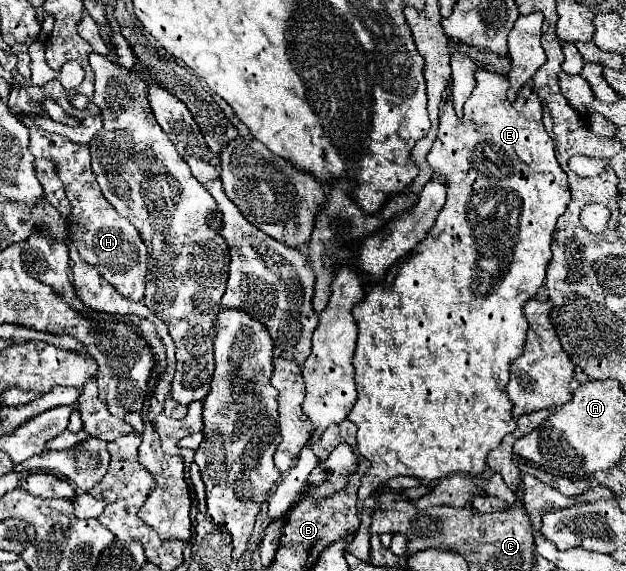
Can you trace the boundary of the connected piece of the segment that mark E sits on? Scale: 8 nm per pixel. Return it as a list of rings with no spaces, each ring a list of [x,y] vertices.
[[[476,70],[476,88],[468,102],[464,104],[464,116],[458,118],[454,112],[454,106],[450,102],[450,88],[444,96],[444,106],[440,110],[440,130],[434,140],[432,150],[428,152],[426,160],[432,168],[432,178],[444,178],[446,182],[446,202],[442,210],[436,216],[434,226],[426,234],[424,240],[418,242],[418,246],[410,252],[410,256],[404,262],[396,262],[388,268],[384,280],[370,280],[368,274],[358,272],[364,278],[364,298],[358,302],[352,310],[352,316],[358,324],[358,340],[356,340],[356,352],[354,352],[354,380],[358,390],[358,400],[352,406],[348,420],[352,420],[358,426],[356,442],[358,452],[372,462],[370,470],[362,476],[362,484],[358,490],[358,502],[364,502],[368,494],[378,488],[380,484],[388,482],[394,476],[416,476],[420,480],[438,480],[442,476],[448,476],[450,472],[470,472],[478,474],[484,470],[486,456],[490,450],[498,448],[502,438],[510,434],[516,428],[516,422],[510,414],[512,402],[508,400],[506,384],[510,376],[510,364],[514,358],[518,358],[526,346],[526,330],[528,322],[522,314],[524,304],[538,294],[538,290],[544,284],[546,266],[552,260],[550,244],[552,244],[552,232],[556,226],[558,216],[566,210],[571,200],[566,172],[560,168],[556,156],[554,156],[554,140],[548,136],[542,124],[542,106],[538,100],[538,94],[532,86],[522,86],[518,92],[516,102],[510,102],[506,98],[508,90],[508,78],[490,70]]]

